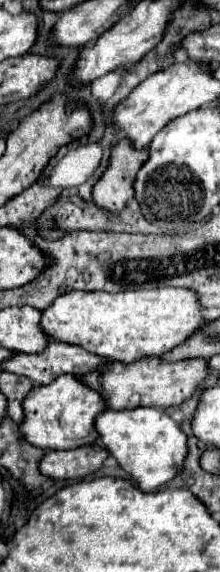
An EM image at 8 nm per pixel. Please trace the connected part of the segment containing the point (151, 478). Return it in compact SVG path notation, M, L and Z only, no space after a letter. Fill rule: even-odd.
M107 409L97 415L95 429L103 439L103 445L109 451L109 455L113 455L121 469L137 481L141 491L155 491L159 485L171 481L183 469L183 461L187 455L187 437L179 429L179 425L161 409Z

